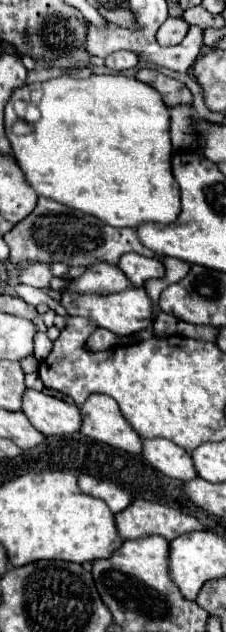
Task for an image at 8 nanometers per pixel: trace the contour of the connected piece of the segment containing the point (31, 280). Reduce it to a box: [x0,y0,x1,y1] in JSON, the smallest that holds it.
[18,264,52,288]

